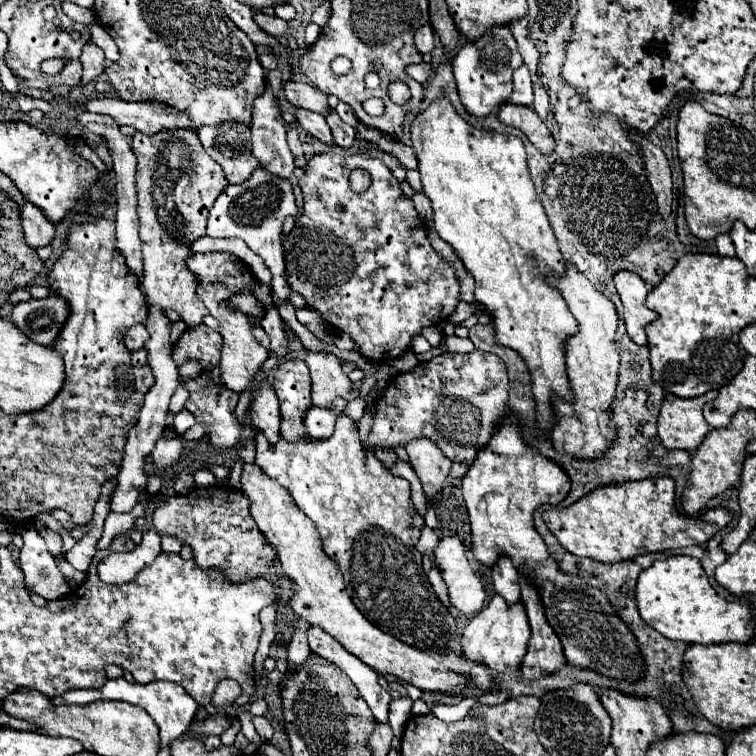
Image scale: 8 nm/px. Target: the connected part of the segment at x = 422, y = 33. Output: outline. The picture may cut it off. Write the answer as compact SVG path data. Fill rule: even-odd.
M422 25L416 35L414 35L414 45L420 53L430 53L432 51L432 27L430 25Z

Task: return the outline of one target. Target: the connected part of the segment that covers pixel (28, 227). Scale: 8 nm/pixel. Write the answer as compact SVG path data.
M24 199L22 205L22 229L26 243L34 249L48 245L54 237L54 223L50 223L46 215L42 215L42 209L34 207L34 203L30 203L28 199Z

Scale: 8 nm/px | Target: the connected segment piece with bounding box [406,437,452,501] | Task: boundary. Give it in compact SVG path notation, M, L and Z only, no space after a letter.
M412 439L406 445L406 453L410 457L410 465L416 471L416 475L422 481L422 489L426 493L426 499L430 501L442 487L444 479L450 473L452 461L442 455L440 447L432 443L432 439Z

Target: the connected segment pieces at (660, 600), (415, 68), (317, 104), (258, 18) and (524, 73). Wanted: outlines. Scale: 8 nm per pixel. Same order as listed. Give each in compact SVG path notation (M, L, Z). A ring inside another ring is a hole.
M672 555L656 559L638 575L636 605L640 617L668 639L714 645L714 643L748 643L754 637L754 621L750 607L744 600L727 601L720 597L700 561L686 555Z
M418 63L418 65L410 65L410 67L406 67L406 73L408 73L414 81L424 83L424 81L428 79L428 75L430 75L430 69L432 69L430 63Z
M288 81L288 83L284 83L284 95L294 107L310 109L310 111L316 111L316 113L322 113L322 115L328 109L326 95L322 91L318 91L318 87L308 85L308 83Z
M254 13L254 21L266 31L270 33L272 37L282 37L286 35L286 29L288 29L288 23L282 21L280 17L276 15L264 15L264 13Z
M520 65L514 71L514 91L510 97L510 103L516 105L532 105L532 81L530 81L530 71L526 65Z

